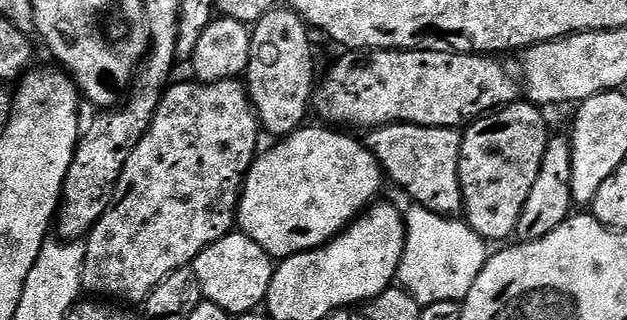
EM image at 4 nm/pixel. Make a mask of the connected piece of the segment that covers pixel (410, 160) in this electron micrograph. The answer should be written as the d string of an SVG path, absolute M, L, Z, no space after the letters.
M393 122L390 126L379 126L364 135L363 141L381 165L384 177L397 186L402 186L413 197L418 206L427 208L444 218L460 215L463 210L461 181L457 175L457 161L461 158L460 129L431 128Z

